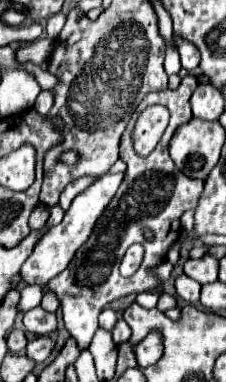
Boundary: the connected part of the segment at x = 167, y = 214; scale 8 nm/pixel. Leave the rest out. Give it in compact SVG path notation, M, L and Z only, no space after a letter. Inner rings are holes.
M185 75L177 89L165 89L165 91L151 93L143 103L137 106L135 113L129 120L127 131L121 137L121 145L119 145L119 157L127 163L125 179L123 179L117 195L113 197L113 201L105 209L105 213L99 217L99 221L97 221L97 225L93 229L93 235L77 251L77 255L69 263L69 267L63 273L59 273L57 277L53 277L47 285L43 285L43 287L27 285L27 287L21 289L19 311L29 311L29 309L41 305L41 299L43 299L45 291L51 291L51 293L57 295L57 299L61 303L61 311L63 311L65 329L77 341L79 349L89 347L93 333L99 329L97 317L99 317L101 309L107 303L111 303L117 297L123 297L123 295L129 295L129 293L141 293L141 291L147 291L151 287L161 285L155 277L151 277L151 269L165 261L169 247L179 239L179 235L181 235L181 215L187 209L197 207L197 199L199 199L199 195L203 191L203 181L189 179L187 175L177 171L177 167L173 165L173 161L169 157L169 151L167 151L169 139L173 137L175 129L193 119L189 99L191 99L195 87L197 87L197 79L193 75ZM157 103L161 103L161 105L165 105L169 109L171 121L169 121L169 127L165 129L165 133L163 133L163 137L159 141L159 147L155 147L149 153L149 157L141 157L133 149L133 129L135 129L139 113L143 109L151 107L151 105L157 105ZM141 227L149 227L153 231L153 235L155 235L153 243L143 239ZM131 243L141 243L145 247L145 257L143 257L143 263L141 263L139 271L125 279L125 277L119 275L117 265L119 265L125 249Z

